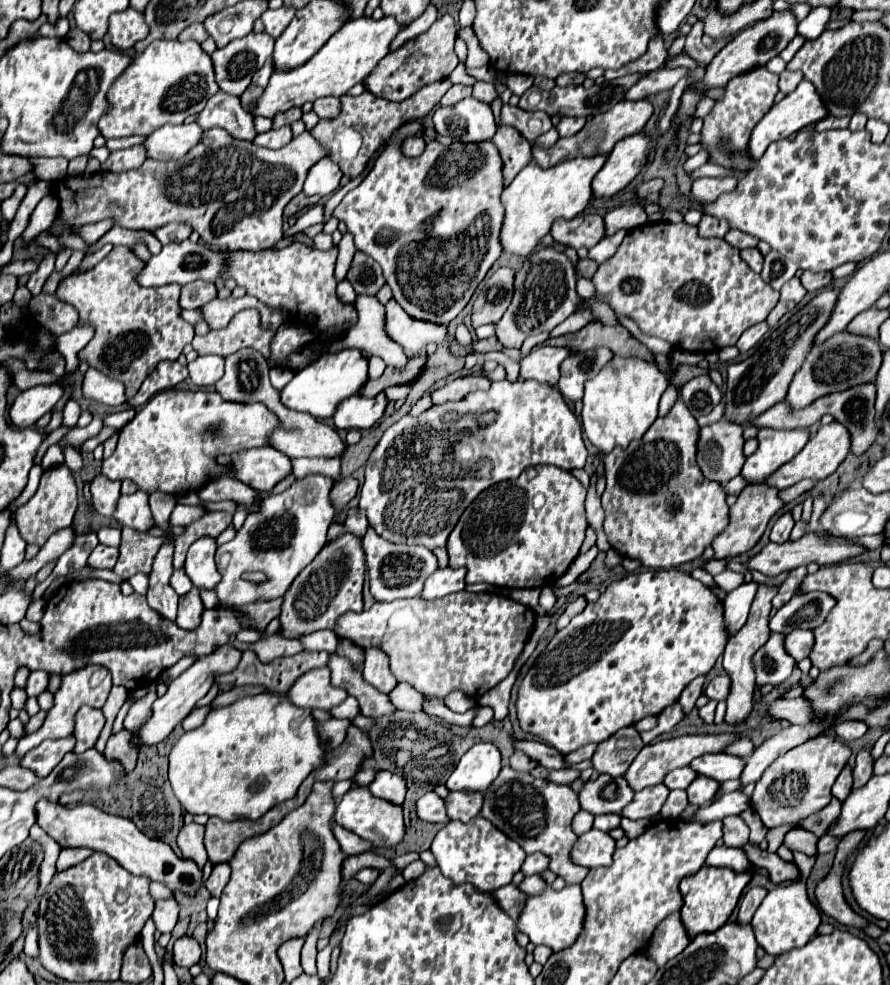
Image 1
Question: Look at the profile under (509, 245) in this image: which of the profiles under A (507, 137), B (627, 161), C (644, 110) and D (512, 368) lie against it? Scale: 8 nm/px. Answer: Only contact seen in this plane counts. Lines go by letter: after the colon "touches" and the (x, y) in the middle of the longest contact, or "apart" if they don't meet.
A: touches (519, 171)
B: touches (595, 175)
C: touches (566, 159)
D: apart

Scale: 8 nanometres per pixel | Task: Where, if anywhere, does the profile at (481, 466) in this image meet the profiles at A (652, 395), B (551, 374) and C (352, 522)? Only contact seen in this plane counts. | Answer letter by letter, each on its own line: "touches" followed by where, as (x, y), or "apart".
A: touches (581, 425)
B: touches (539, 381)
C: touches (364, 513)

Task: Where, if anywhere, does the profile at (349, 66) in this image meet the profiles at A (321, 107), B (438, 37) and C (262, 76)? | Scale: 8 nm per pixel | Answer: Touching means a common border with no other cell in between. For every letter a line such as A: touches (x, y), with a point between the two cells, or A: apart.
A: touches (326, 96)
B: touches (376, 66)
C: touches (269, 78)

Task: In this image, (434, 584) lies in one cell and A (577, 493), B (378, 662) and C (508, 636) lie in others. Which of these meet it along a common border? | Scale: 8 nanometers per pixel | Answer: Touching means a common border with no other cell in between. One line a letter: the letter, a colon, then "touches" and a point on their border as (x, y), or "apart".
A: touches (458, 568)
B: apart
C: touches (441, 597)

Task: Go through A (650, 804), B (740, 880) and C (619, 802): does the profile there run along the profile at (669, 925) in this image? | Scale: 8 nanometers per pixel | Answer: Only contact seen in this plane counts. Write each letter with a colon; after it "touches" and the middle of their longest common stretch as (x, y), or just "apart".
A: apart
B: touches (684, 926)
C: apart

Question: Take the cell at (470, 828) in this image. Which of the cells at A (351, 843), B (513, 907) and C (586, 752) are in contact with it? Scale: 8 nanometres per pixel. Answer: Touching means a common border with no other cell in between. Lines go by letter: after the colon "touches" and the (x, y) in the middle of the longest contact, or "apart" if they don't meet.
A: apart
B: touches (502, 886)
C: apart

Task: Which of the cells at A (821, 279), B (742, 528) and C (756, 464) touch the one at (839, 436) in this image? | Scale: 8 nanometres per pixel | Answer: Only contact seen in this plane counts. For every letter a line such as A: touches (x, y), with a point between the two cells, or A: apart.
A: apart
B: touches (771, 486)
C: touches (789, 460)

